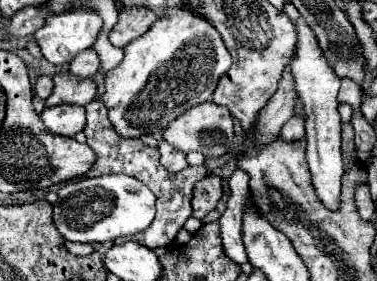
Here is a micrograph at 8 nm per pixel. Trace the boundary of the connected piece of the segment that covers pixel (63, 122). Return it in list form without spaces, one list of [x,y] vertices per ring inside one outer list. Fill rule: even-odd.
[[[78,105],[46,107],[40,113],[40,117],[50,133],[64,135],[64,137],[74,137],[76,133],[84,131],[84,125],[86,125],[84,107],[78,107]]]

